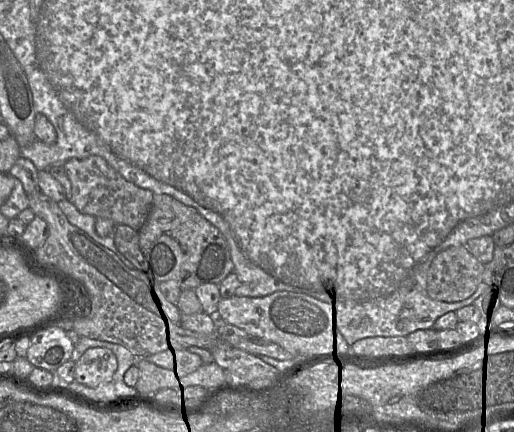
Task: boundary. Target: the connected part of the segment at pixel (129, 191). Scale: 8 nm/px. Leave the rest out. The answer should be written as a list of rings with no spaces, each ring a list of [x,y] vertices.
[[[97,155],[70,159],[63,166],[71,183],[70,202],[83,214],[108,218],[139,231],[148,218],[154,193],[126,180],[107,161]]]

